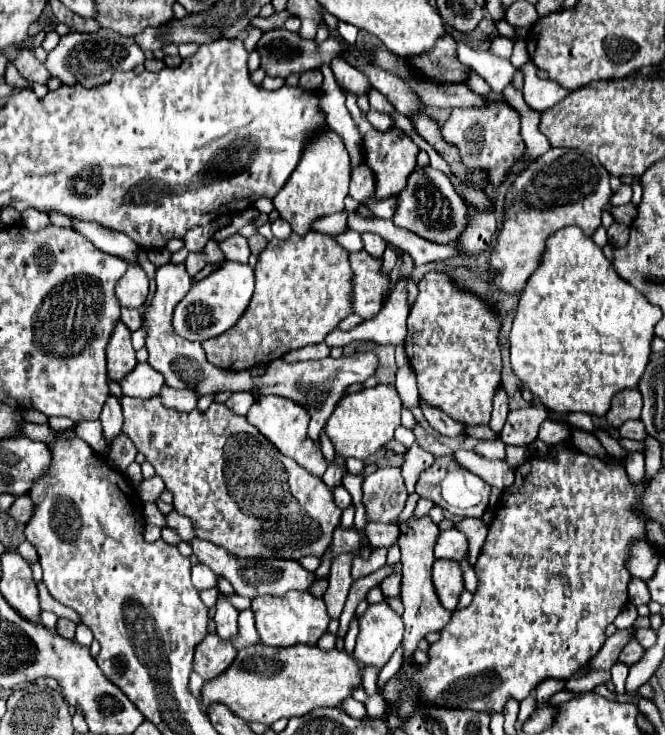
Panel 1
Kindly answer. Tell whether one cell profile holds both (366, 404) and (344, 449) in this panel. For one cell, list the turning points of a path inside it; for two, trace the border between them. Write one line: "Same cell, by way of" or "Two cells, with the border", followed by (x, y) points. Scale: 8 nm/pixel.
Same cell, by way of (355, 425)

